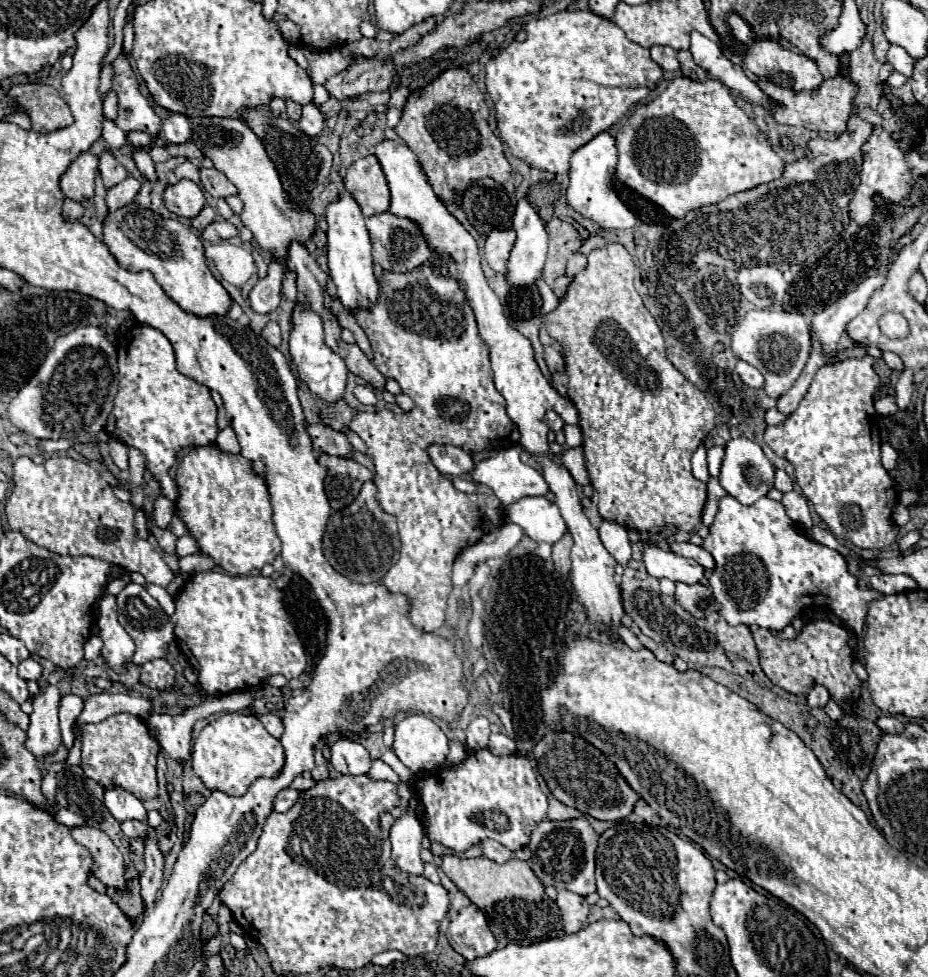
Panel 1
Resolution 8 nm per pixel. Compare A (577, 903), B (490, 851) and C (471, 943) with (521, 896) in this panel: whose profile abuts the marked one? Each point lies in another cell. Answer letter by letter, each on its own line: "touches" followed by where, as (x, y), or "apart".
A: touches (560, 915)
B: touches (497, 862)
C: touches (487, 922)

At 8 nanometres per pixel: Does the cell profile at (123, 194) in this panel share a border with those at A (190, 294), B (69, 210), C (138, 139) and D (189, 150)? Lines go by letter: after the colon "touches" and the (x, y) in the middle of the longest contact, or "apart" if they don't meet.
A: touches (121, 206)
B: apart
C: apart
D: apart

